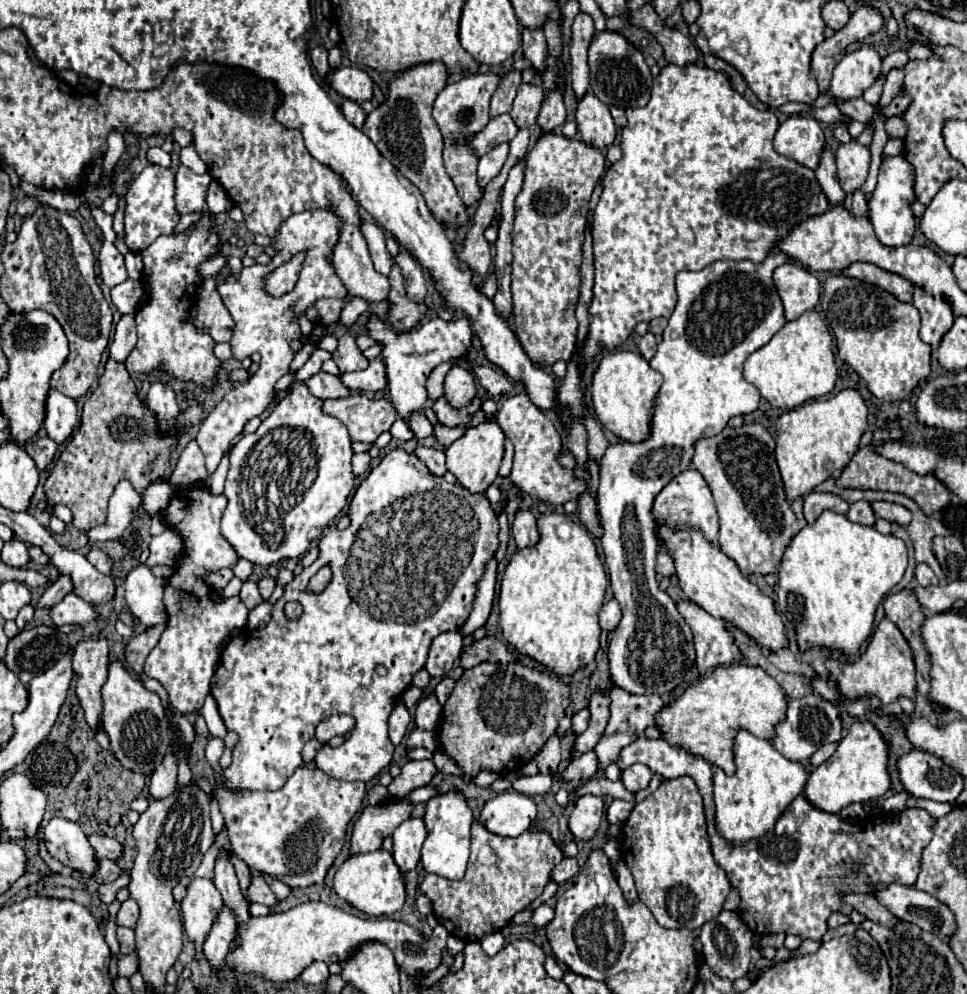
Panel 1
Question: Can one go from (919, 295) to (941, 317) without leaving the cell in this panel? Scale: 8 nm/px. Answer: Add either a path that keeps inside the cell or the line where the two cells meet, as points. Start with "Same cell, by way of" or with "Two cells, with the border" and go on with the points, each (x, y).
Same cell, by way of (937, 310), (945, 312)

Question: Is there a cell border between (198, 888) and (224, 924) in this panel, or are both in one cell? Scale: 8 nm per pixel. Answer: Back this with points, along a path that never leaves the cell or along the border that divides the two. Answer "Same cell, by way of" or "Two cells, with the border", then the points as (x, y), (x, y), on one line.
Two cells, with the border (202, 946), (205, 937), (207, 936), (207, 933), (211, 930), (211, 927), (213, 926), (217, 913), (221, 910), (221, 907), (224, 904)

